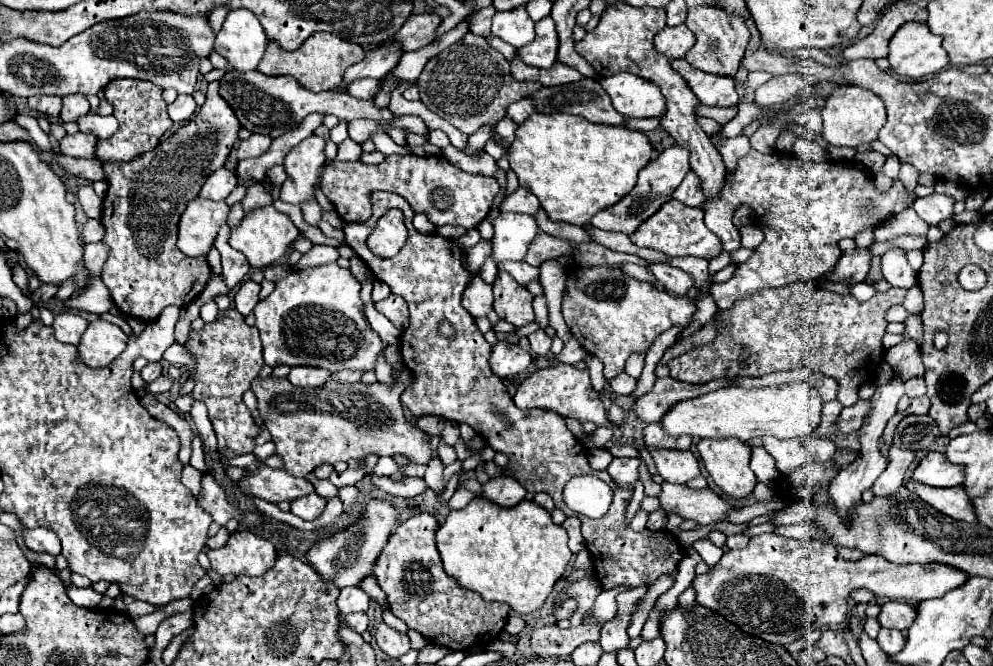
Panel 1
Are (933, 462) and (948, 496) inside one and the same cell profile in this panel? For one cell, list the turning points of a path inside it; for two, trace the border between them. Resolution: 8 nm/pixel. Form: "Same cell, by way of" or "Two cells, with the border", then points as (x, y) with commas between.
Two cells, with the border (911, 478), (913, 479), (913, 482), (923, 483), (924, 485), (931, 485), (932, 487), (962, 486)

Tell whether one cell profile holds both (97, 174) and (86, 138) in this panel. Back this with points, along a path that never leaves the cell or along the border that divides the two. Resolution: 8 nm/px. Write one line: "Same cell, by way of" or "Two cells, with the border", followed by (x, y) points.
Two cells, with the border (62, 154), (74, 159), (94, 160), (97, 158)

